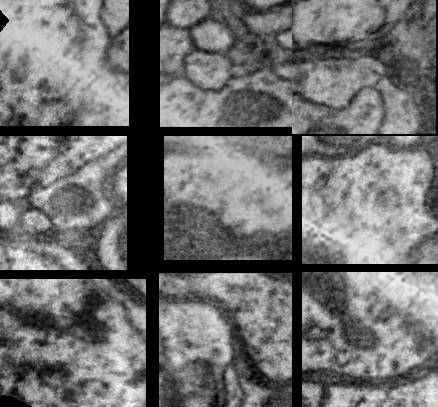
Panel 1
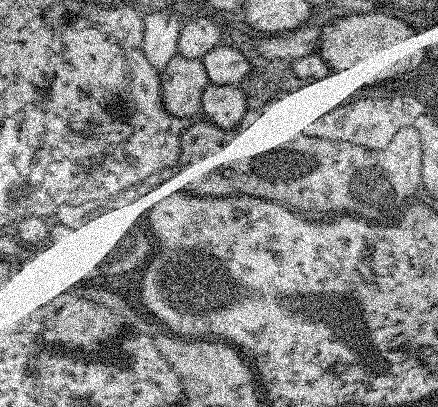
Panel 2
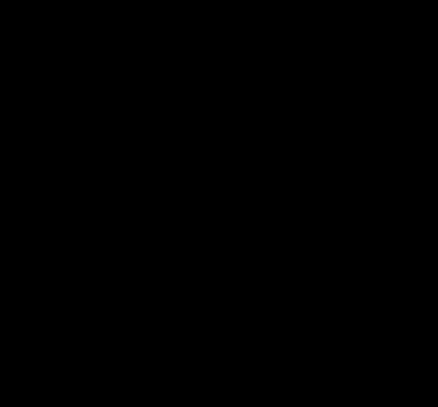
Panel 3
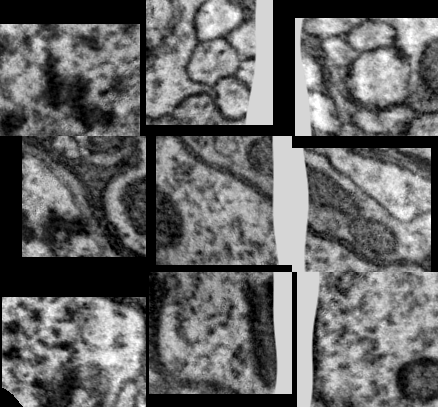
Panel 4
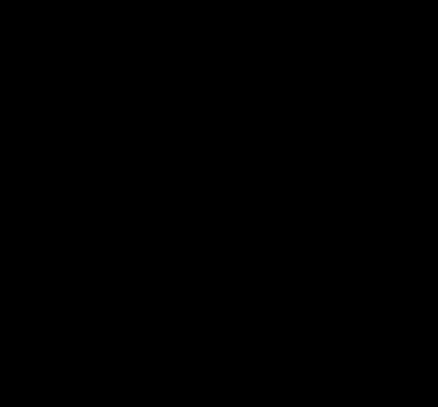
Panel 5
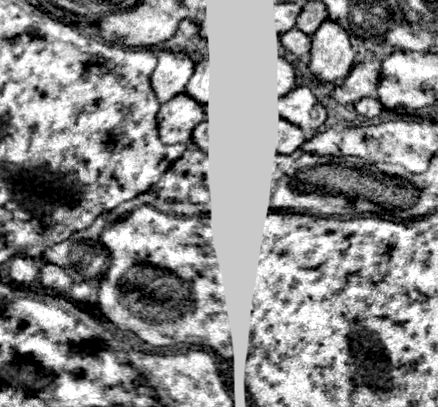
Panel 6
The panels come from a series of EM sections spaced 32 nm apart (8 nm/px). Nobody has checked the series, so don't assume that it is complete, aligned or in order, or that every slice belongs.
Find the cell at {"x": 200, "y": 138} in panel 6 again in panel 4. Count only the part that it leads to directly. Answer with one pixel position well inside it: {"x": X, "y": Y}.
{"x": 234, "y": 101}

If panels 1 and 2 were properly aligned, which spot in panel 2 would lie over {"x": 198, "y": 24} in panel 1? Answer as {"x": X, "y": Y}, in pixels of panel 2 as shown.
{"x": 206, "y": 53}

